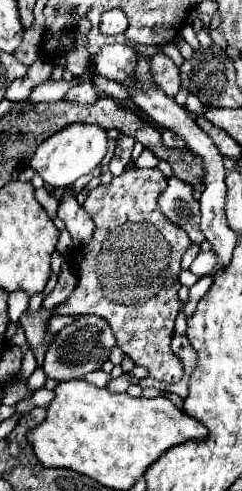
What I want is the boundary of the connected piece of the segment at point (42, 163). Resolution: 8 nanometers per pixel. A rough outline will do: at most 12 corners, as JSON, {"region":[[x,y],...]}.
{"region":[[69,124],[37,146],[31,166],[73,186],[107,154],[107,130]]}

